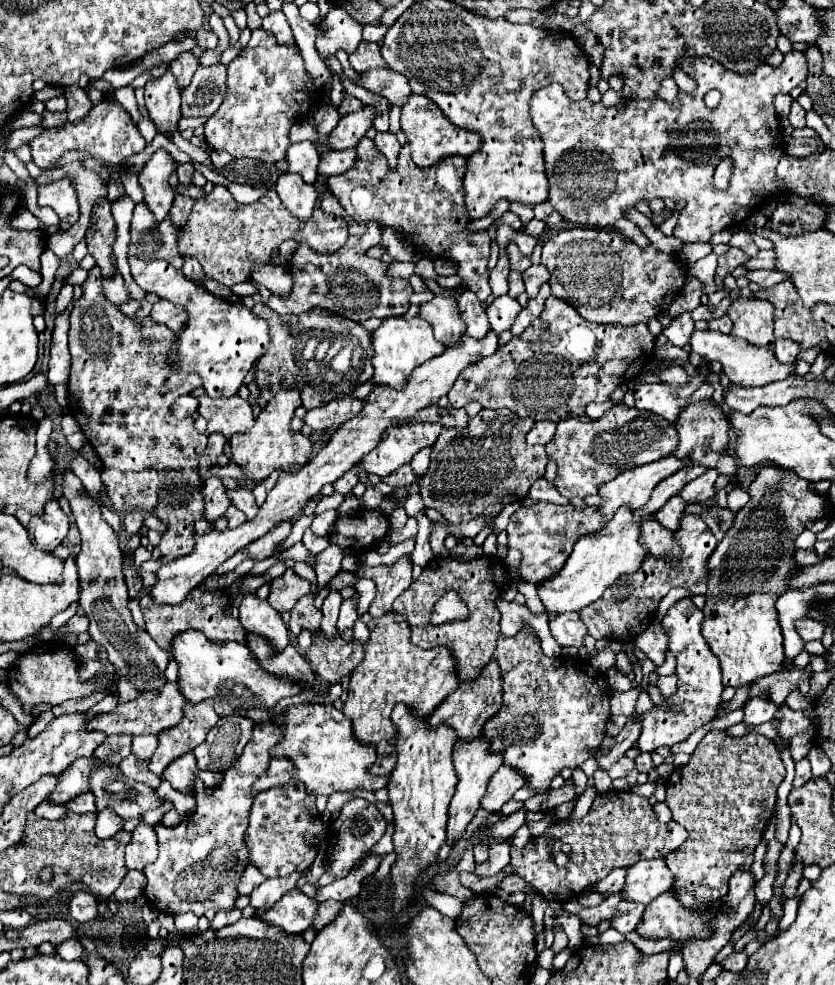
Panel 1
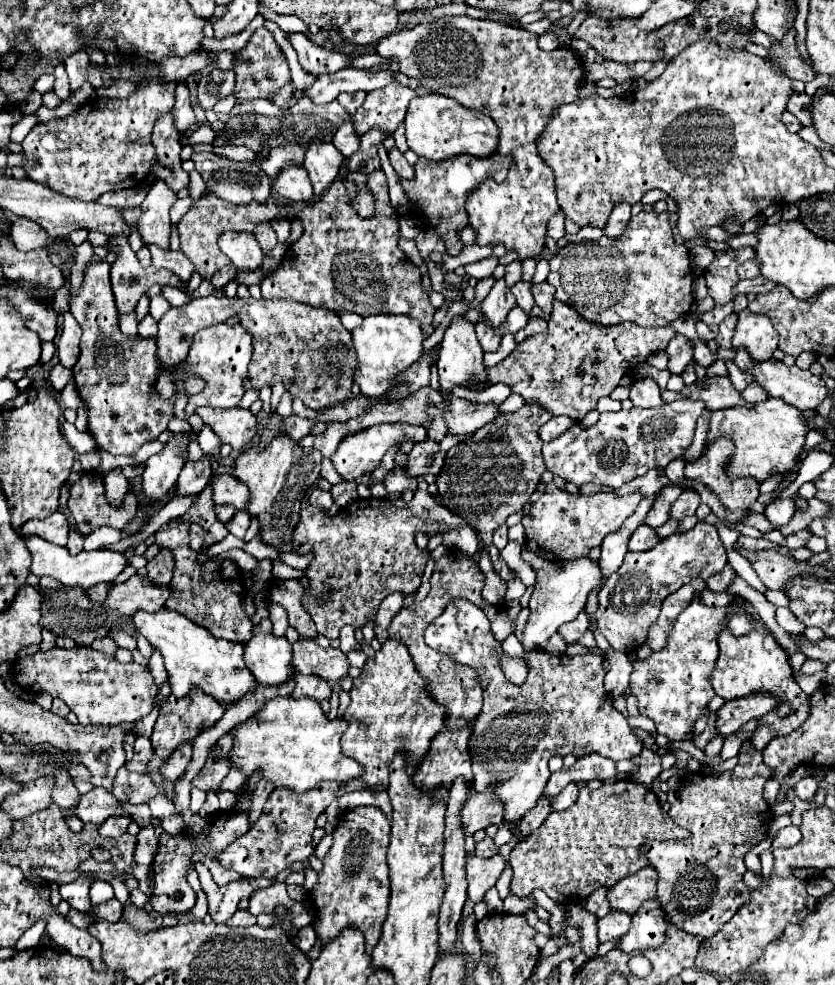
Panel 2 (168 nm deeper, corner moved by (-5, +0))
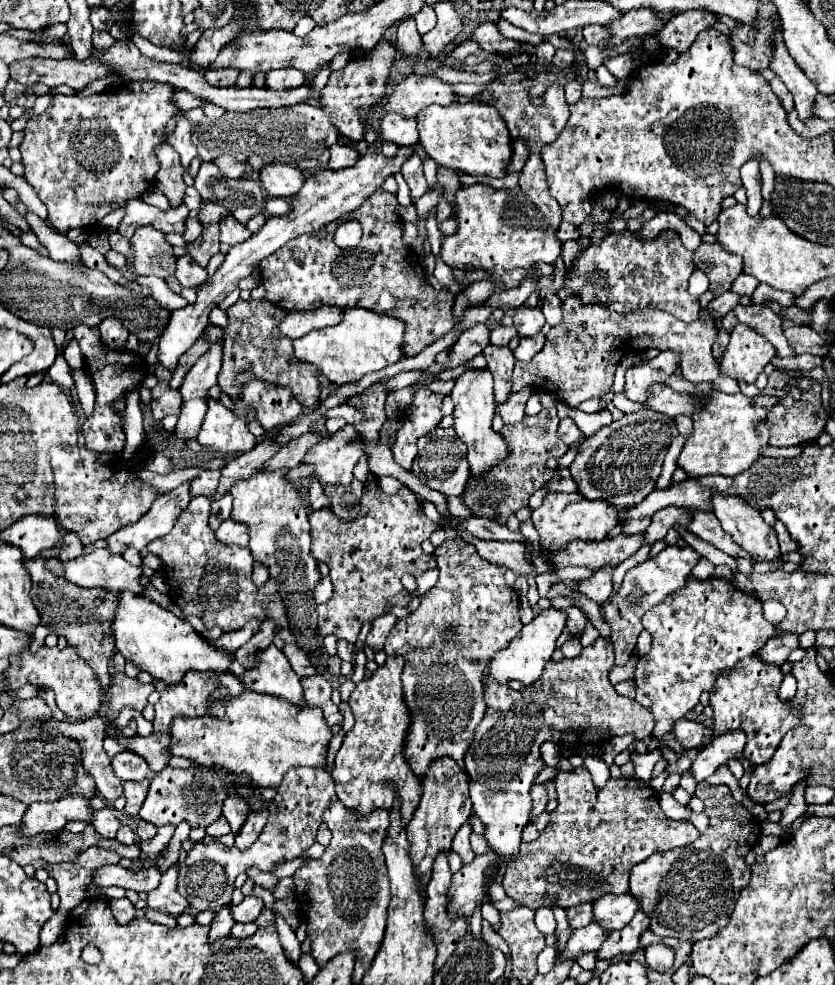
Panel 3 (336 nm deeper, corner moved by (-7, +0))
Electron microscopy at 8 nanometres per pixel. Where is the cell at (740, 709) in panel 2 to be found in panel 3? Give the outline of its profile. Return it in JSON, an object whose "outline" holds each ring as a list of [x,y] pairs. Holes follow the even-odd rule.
{"outline":[[[678,719],[672,731],[678,743],[682,743],[686,749],[698,747],[698,743],[702,743],[702,735],[708,735],[708,731],[702,731],[702,727],[698,727],[698,723],[690,723],[688,719]]]}

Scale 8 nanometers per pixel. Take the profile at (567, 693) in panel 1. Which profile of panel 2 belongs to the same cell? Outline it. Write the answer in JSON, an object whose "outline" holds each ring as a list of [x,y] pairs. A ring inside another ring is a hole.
{"outline":[[[452,599],[444,613],[436,617],[428,629],[426,629],[426,643],[444,655],[452,655],[458,663],[470,665],[476,669],[482,689],[484,689],[484,707],[474,723],[474,733],[470,739],[470,757],[472,757],[472,769],[474,769],[474,789],[484,791],[492,789],[496,797],[504,803],[504,819],[518,821],[524,817],[526,811],[536,807],[538,799],[542,797],[548,779],[550,769],[548,761],[554,755],[574,755],[584,757],[592,751],[610,757],[614,761],[620,759],[632,759],[640,755],[642,743],[636,741],[632,735],[632,729],[628,725],[628,719],[614,709],[612,699],[604,691],[604,669],[602,669],[602,657],[600,655],[550,655],[546,651],[526,651],[526,667],[528,677],[522,685],[514,685],[506,679],[500,663],[502,655],[502,643],[498,643],[490,631],[488,617],[484,611],[476,605],[472,605],[466,599]]]}

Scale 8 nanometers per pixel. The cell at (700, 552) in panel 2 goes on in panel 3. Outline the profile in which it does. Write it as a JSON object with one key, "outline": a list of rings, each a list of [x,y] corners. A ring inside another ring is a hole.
{"outline":[[[666,547],[658,557],[648,559],[640,565],[636,565],[634,569],[630,569],[624,577],[624,583],[618,591],[618,595],[612,599],[612,603],[606,605],[606,623],[610,625],[610,639],[614,643],[614,651],[616,651],[616,661],[614,665],[624,665],[630,655],[634,653],[636,647],[636,639],[642,631],[642,615],[658,605],[666,595],[670,595],[670,591],[676,591],[678,587],[682,587],[682,583],[686,583],[692,567],[698,563],[700,555],[692,549],[692,547]]]}

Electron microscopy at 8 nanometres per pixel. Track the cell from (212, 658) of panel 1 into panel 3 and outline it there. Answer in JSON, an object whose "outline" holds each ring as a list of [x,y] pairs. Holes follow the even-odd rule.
{"outline":[[[132,591],[118,593],[112,635],[114,635],[116,651],[124,655],[126,661],[134,663],[138,669],[148,671],[150,675],[154,675],[156,679],[168,685],[178,683],[190,669],[226,671],[232,661],[232,653],[212,647],[206,639],[202,639],[194,631],[194,627],[188,621],[178,619],[174,613],[162,609],[148,597]]]}

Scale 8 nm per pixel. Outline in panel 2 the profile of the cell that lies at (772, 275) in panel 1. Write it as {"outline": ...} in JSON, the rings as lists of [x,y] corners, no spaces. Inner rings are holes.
{"outline":[[[762,275],[754,277],[754,279],[744,279],[736,285],[736,295],[740,295],[740,293],[744,293],[744,295],[748,295],[748,293],[768,293],[768,291],[772,291],[774,285],[776,285],[774,281],[762,277]]]}

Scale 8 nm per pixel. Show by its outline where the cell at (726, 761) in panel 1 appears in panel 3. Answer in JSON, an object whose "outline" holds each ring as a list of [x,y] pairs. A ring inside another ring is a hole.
{"outline":[[[698,783],[696,797],[702,799],[704,813],[710,817],[708,831],[682,849],[650,855],[646,861],[642,861],[630,871],[630,895],[640,903],[640,909],[650,917],[650,931],[660,937],[676,937],[690,943],[716,935],[718,929],[722,929],[728,923],[728,917],[734,911],[740,891],[750,881],[750,867],[744,863],[744,855],[752,851],[752,847],[762,837],[760,821],[732,797],[728,785]]]}

